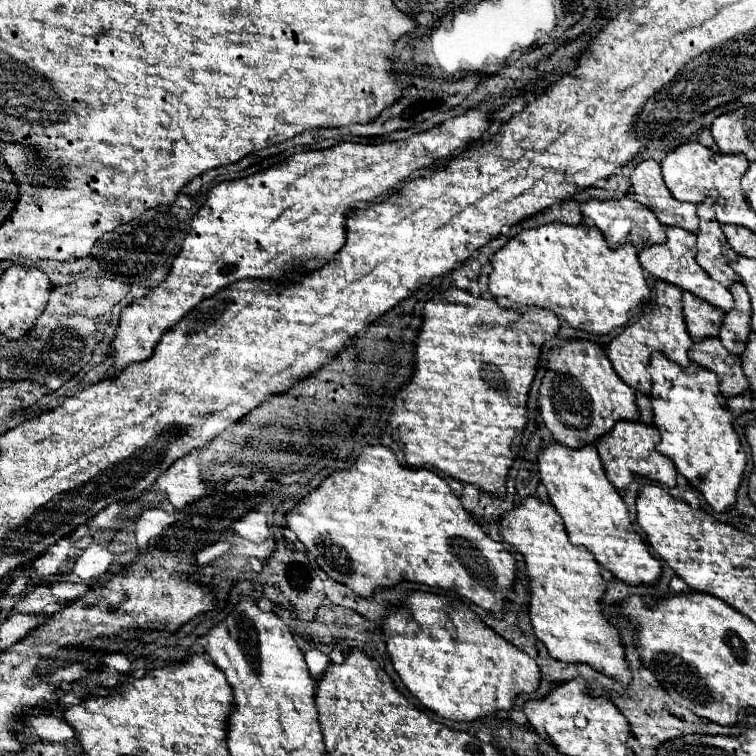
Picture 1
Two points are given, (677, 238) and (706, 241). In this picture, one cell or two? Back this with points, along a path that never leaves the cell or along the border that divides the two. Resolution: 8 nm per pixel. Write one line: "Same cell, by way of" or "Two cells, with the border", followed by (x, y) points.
Two cells, with the border (695, 233), (696, 246), (694, 256), (697, 263), (714, 280), (717, 280), (718, 284), (723, 284), (729, 288)

